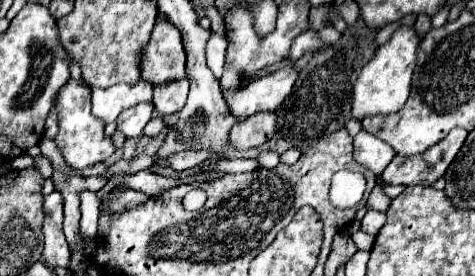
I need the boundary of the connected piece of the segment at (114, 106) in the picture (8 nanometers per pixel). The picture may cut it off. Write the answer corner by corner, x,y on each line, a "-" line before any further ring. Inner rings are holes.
145,81
137,85
113,85
109,89
91,89
91,113
105,123
113,123
121,111
137,103
151,103
153,87

